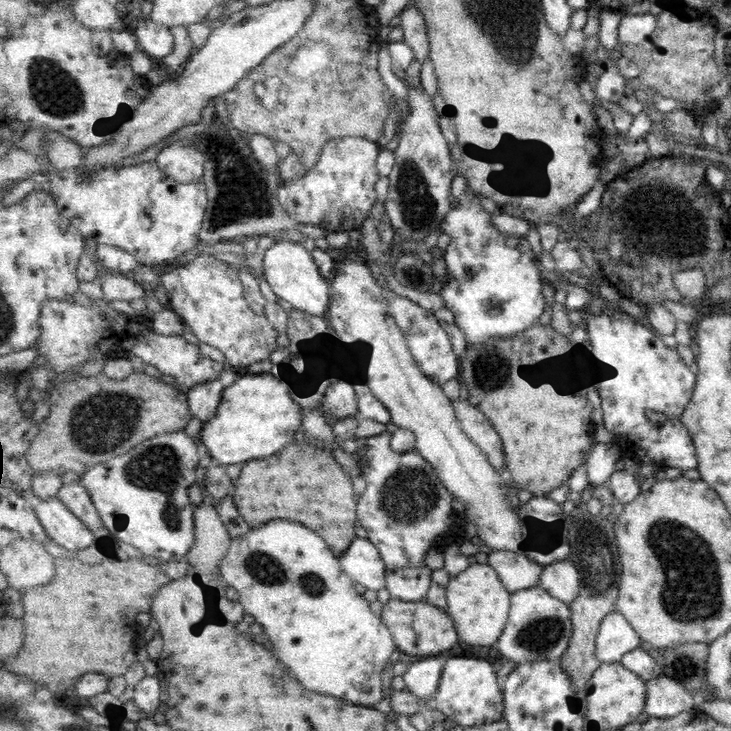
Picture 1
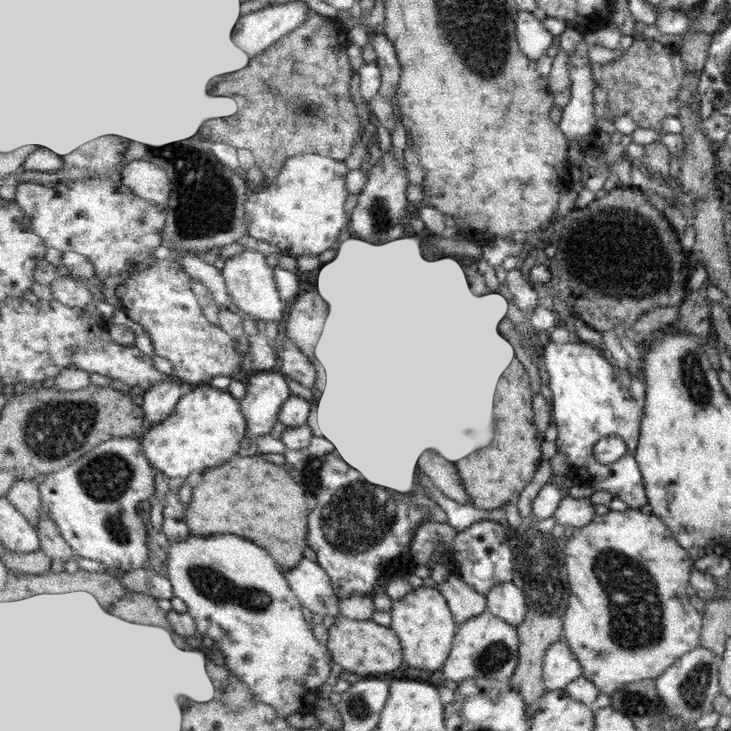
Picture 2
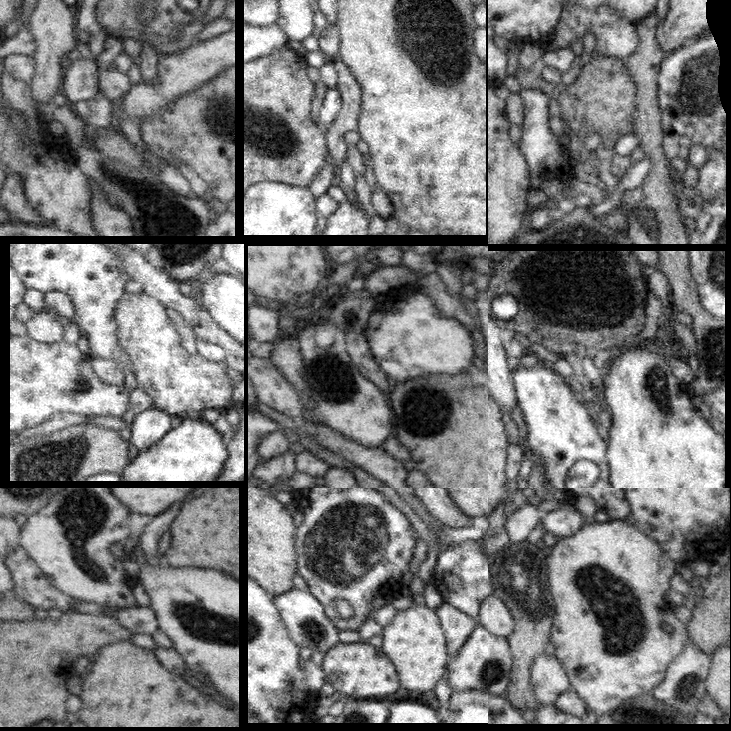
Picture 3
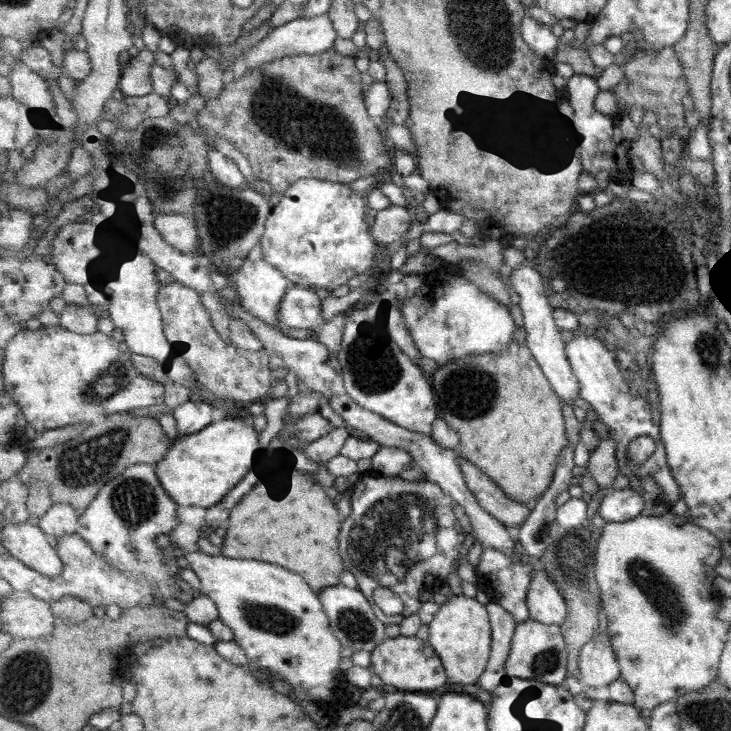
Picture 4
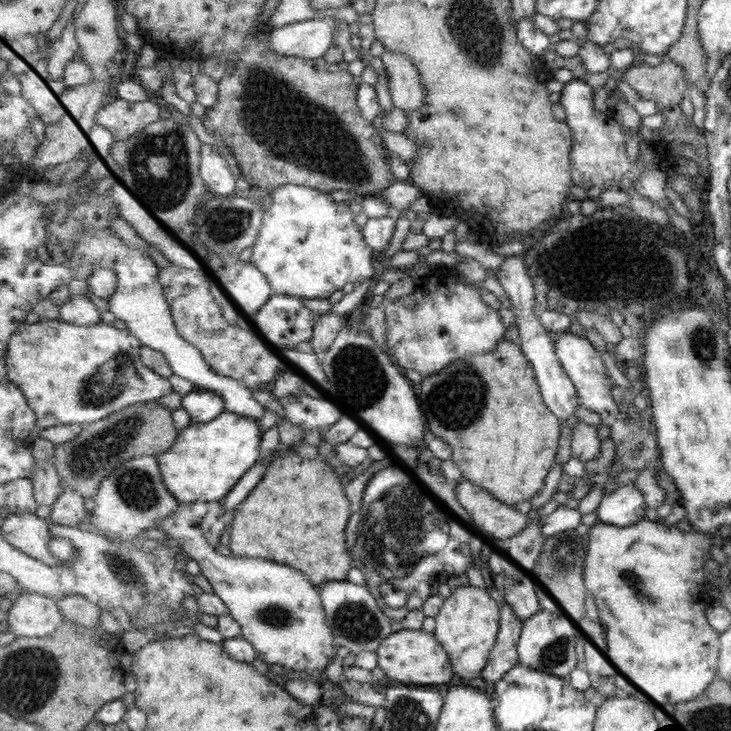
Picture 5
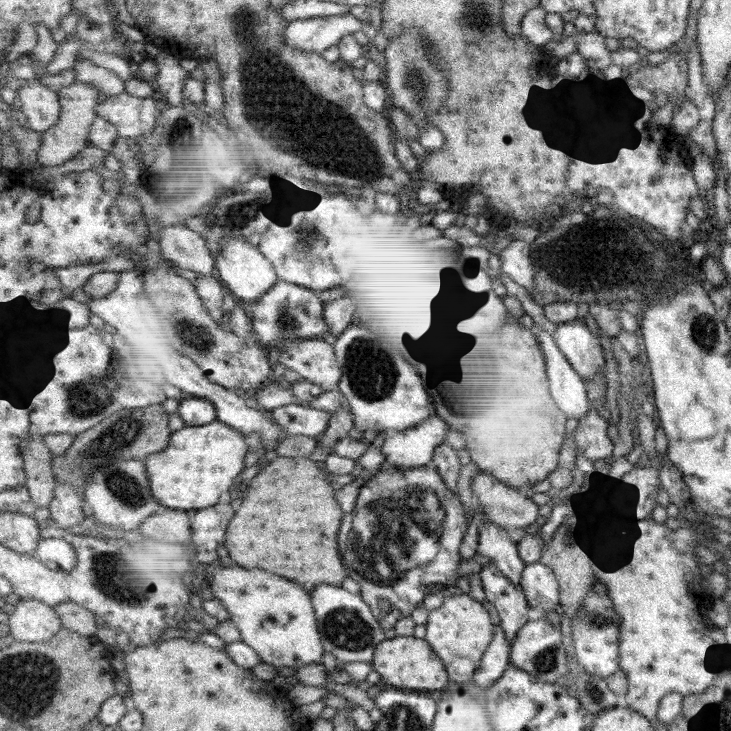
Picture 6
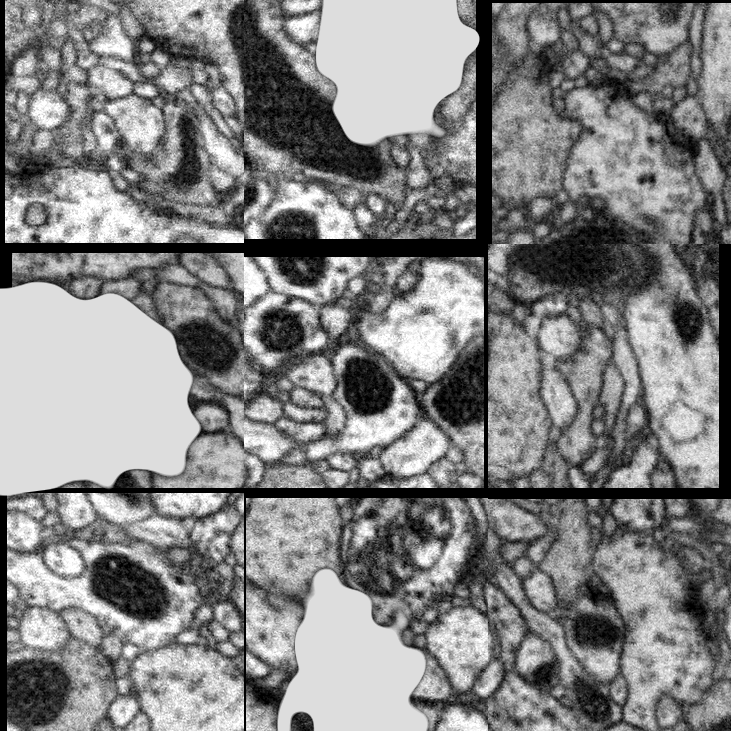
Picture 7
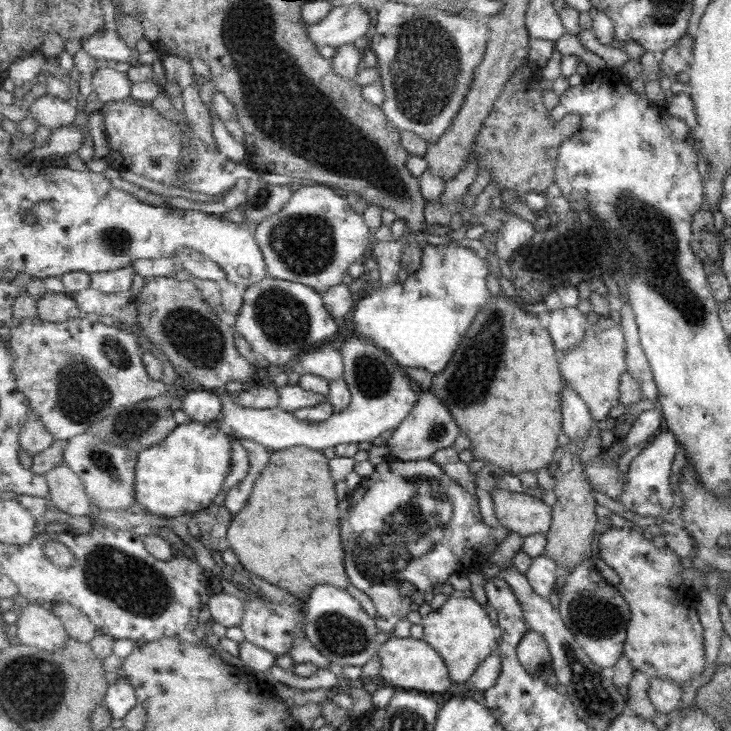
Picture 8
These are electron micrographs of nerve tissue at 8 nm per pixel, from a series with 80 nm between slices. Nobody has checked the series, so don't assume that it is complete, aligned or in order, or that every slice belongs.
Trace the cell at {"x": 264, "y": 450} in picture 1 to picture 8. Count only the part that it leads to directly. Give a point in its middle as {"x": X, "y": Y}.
{"x": 184, "y": 475}

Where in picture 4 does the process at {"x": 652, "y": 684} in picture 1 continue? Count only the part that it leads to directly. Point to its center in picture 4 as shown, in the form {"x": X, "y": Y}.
{"x": 665, "y": 730}

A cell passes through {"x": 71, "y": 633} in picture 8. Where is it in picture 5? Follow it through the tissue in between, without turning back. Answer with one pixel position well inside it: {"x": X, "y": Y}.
{"x": 75, "y": 608}

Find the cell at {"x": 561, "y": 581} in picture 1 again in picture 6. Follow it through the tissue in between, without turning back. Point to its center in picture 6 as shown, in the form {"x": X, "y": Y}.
{"x": 540, "y": 585}

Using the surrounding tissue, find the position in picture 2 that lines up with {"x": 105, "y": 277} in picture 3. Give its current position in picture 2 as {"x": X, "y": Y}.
{"x": 125, "y": 239}

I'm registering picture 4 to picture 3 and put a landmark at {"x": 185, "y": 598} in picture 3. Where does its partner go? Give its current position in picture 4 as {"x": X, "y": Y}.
{"x": 241, "y": 589}

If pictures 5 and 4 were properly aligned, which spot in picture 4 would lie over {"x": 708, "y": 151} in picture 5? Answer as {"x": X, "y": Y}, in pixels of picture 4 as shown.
{"x": 711, "y": 148}

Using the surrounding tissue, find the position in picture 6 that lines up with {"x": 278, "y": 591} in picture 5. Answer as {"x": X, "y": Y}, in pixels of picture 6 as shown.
{"x": 274, "y": 595}

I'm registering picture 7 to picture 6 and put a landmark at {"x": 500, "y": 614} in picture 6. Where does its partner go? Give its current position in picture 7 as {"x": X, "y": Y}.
{"x": 499, "y": 626}

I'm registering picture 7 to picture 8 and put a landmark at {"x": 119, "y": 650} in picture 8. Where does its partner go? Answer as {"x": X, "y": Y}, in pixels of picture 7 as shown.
{"x": 125, "y": 655}

